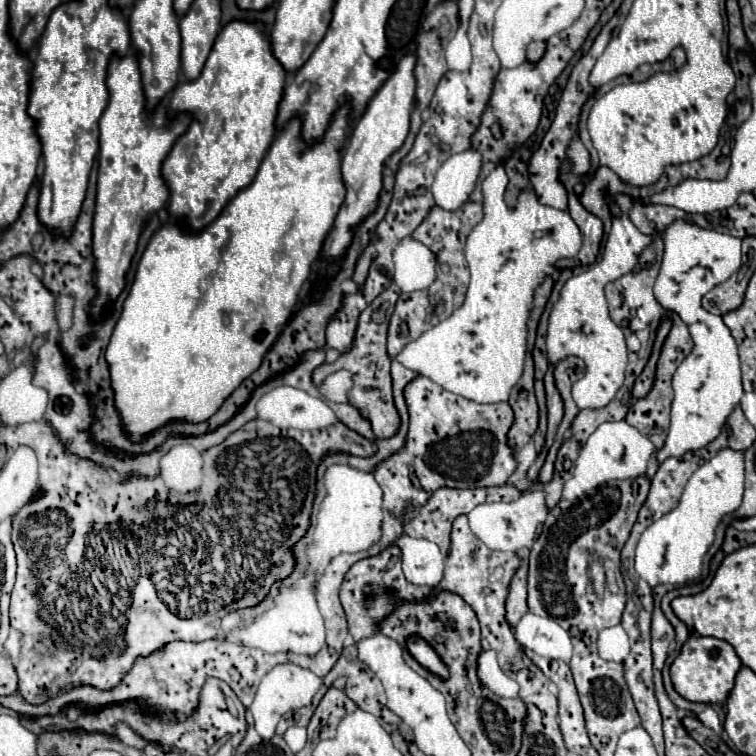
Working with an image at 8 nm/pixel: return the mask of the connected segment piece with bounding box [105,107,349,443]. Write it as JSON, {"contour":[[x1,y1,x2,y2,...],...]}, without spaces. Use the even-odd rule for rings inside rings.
{"contour":[[341,107,335,113,333,123,329,125,325,137,313,145,307,145,299,137,299,127,301,127,299,119,291,119,285,125,285,129,281,129,275,135,265,159,259,165,259,171,257,171,253,183,249,187,241,189,211,225,207,225,201,233,187,233,179,225,167,223,149,241,149,245,147,245,147,249,145,249,145,253,137,265,135,281,133,281,129,295,123,303,121,317,115,325,115,331,111,335,111,341,109,341,107,353,105,353,105,357,109,361,115,405,117,405,117,411,121,413,121,421,125,421,125,433,129,433,129,437,133,437,133,441,143,443,149,433,169,425,171,421,187,421,187,423,207,421,225,403,225,397,229,397,229,393,233,393,233,389,237,389,237,385,241,385,241,381,245,381,245,377,249,377,253,371,259,369,263,355,269,351,269,347,279,337,279,327,289,321,291,309,299,299,303,283,307,283,307,279,311,277,313,263,317,261,321,247,323,247,323,241,325,241,329,229,333,227,333,221,335,221,335,217,337,217,337,213,345,201,345,187,343,187,341,173,339,173,339,159,341,159,341,147,347,139,347,129,349,129,347,113,349,113,349,109]]}

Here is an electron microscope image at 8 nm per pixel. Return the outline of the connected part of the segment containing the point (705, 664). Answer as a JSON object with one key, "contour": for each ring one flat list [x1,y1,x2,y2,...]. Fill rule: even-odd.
{"contour":[[691,635,689,641,681,647,679,657,671,665,671,681,681,697,695,701,695,703,725,703,733,685,735,677,741,669,741,659,737,657,735,649,721,639,715,637,699,637]]}

